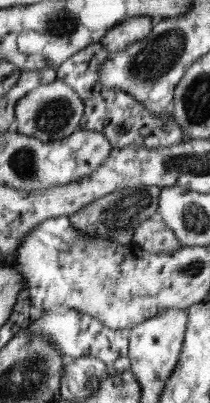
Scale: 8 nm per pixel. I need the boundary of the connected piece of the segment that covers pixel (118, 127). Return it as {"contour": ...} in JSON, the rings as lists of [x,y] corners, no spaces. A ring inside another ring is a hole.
{"contour":[[[100,42],[80,50],[68,61],[62,62],[56,69],[57,80],[69,83],[74,92],[82,99],[85,110],[81,119],[82,130],[100,131],[106,135],[112,144],[112,149],[138,145],[155,149],[180,144],[187,139],[185,130],[174,119],[173,112],[168,110],[161,116],[155,116],[147,110],[138,99],[122,89],[112,89],[100,84],[100,66],[106,62],[109,56]]]}

